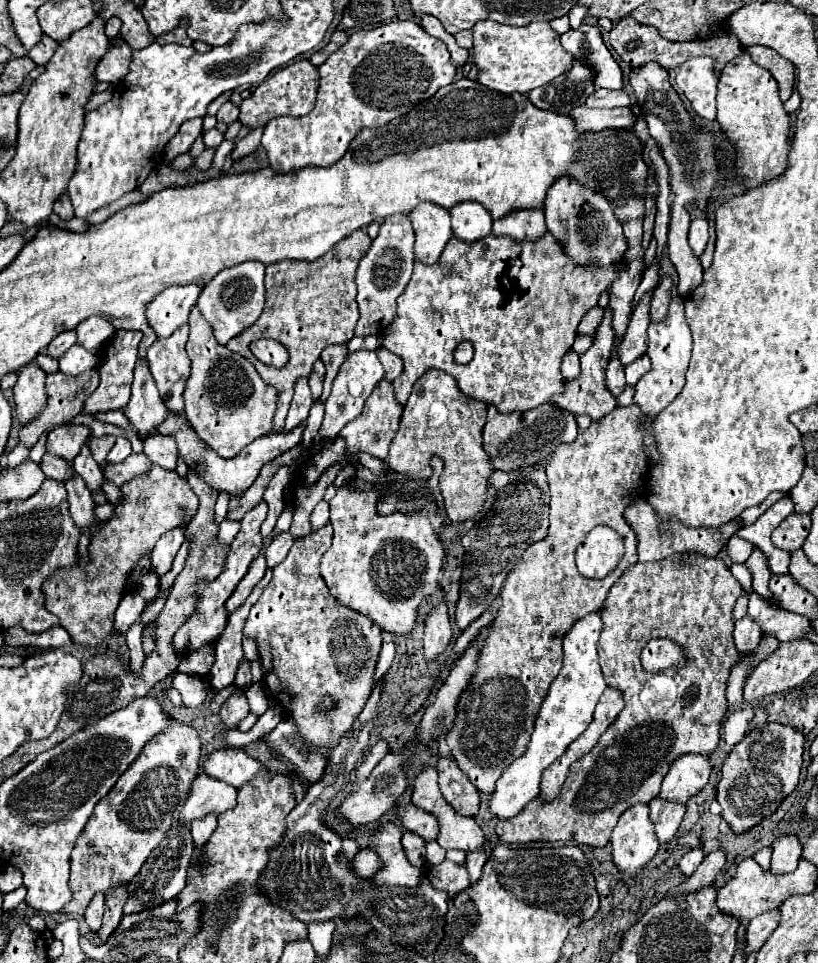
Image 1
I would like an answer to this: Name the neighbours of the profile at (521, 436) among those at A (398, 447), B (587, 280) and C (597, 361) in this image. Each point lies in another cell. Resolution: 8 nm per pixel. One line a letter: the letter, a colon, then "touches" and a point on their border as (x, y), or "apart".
A: touches (482, 441)
B: touches (516, 410)
C: touches (563, 408)

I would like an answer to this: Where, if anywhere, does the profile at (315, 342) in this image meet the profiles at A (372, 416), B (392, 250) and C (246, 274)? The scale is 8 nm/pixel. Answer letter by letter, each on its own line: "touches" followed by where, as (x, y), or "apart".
A: apart
B: touches (356, 287)
C: touches (261, 311)

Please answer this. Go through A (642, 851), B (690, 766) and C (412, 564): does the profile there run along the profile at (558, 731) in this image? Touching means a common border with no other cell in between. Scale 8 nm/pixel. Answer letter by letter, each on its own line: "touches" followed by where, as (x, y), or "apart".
A: apart
B: apart
C: apart

